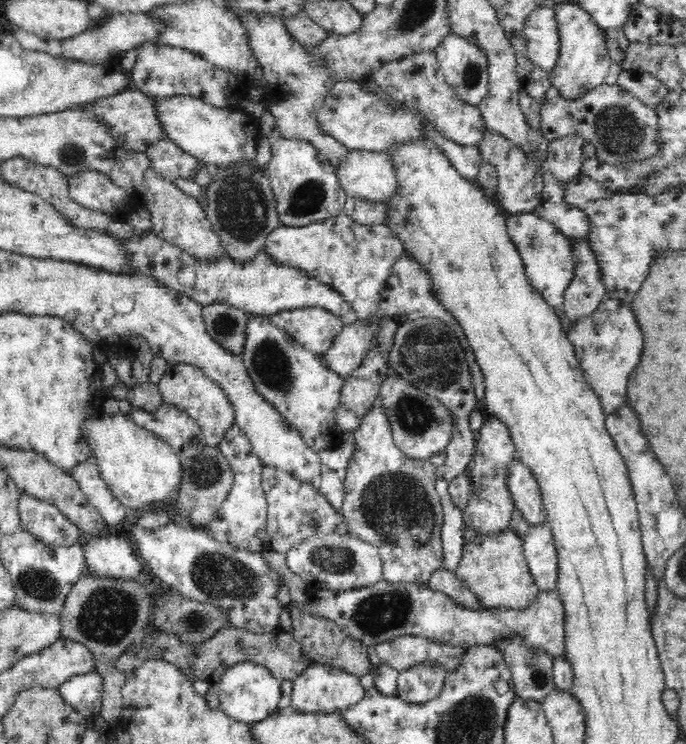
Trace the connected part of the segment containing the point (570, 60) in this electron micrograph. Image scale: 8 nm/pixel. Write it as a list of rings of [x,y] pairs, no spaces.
[[[574,1],[554,3],[553,9],[560,48],[554,68],[551,68],[548,72],[551,87],[559,92],[559,96],[563,100],[570,101],[580,100],[582,96],[594,87],[616,83],[621,71],[621,66],[617,60],[614,60],[609,55],[606,40],[604,39],[603,28],[600,28],[600,26],[591,19],[591,16]]]

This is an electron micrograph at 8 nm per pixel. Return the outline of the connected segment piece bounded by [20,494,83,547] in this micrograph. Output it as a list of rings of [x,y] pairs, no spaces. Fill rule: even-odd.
[[[22,494],[20,511],[25,526],[50,545],[69,547],[79,544],[83,537],[80,527],[48,501]]]

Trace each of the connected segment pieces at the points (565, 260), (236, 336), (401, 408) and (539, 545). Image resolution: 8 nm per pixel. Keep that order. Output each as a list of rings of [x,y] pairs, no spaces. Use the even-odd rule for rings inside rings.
[[[532,212],[508,217],[507,225],[508,234],[523,259],[530,285],[556,310],[564,330],[568,330],[572,320],[563,310],[563,300],[565,290],[574,278],[574,255],[569,238],[553,224],[540,220]]]
[[[226,304],[204,307],[203,318],[208,333],[216,342],[234,353],[243,354],[247,312]]]
[[[399,377],[386,378],[382,382],[382,386],[379,387],[378,404],[383,408],[387,421],[390,423],[393,441],[409,458],[428,461],[433,454],[445,450],[451,437],[453,422],[451,422],[450,413],[439,400],[428,396],[419,388],[410,385],[404,378]]]
[[[547,522],[529,528],[523,538],[523,553],[535,585],[541,591],[555,591],[557,587],[557,554],[555,542]]]

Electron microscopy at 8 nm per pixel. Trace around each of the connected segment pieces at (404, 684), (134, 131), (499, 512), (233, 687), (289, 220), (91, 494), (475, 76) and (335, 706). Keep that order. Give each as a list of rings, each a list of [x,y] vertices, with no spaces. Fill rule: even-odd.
[[[426,661],[415,664],[399,673],[398,696],[409,703],[428,702],[436,698],[444,688],[445,678],[450,667],[438,661]]]
[[[129,87],[116,94],[90,99],[88,102],[72,106],[78,108],[90,118],[95,118],[107,133],[125,152],[144,153],[145,150],[162,134],[158,121],[155,120],[153,99],[148,98],[140,89]]]
[[[490,416],[481,428],[476,439],[476,451],[471,463],[471,496],[463,509],[465,528],[474,530],[481,536],[494,536],[507,530],[514,513],[514,503],[506,484],[505,466],[513,459],[515,446],[511,441],[509,430],[496,417]]]
[[[252,661],[237,663],[231,666],[218,682],[219,708],[229,718],[251,725],[269,718],[282,700],[282,681],[278,680],[266,665]]]
[[[274,136],[271,142],[272,158],[265,164],[268,178],[277,202],[282,225],[308,226],[344,213],[347,194],[339,185],[335,166],[314,142],[305,138]]]
[[[92,458],[74,465],[70,471],[89,502],[101,512],[106,526],[116,527],[123,522],[128,508],[108,488]]]
[[[446,35],[436,49],[447,83],[467,104],[477,106],[489,87],[489,70],[483,52],[471,41]]]
[[[322,663],[312,664],[293,682],[293,696],[290,707],[305,713],[342,713],[366,698],[366,688],[358,675],[350,674],[342,669]]]

